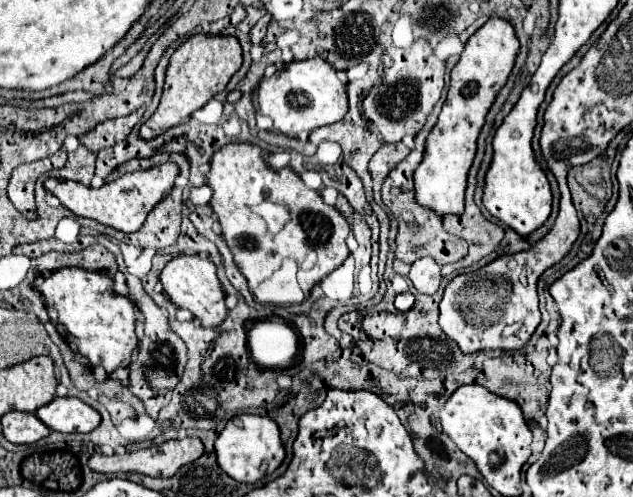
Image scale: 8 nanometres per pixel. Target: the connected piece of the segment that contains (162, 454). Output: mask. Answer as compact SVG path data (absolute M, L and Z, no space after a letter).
M184 437L184 439L170 439L160 445L152 445L148 449L140 451L130 451L130 453L114 453L114 455L104 455L96 453L88 459L88 467L96 473L106 473L106 475L116 475L116 473L144 473L150 477L172 477L182 465L196 461L202 453L202 441L198 437Z

